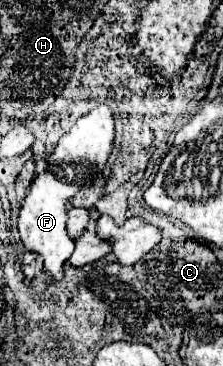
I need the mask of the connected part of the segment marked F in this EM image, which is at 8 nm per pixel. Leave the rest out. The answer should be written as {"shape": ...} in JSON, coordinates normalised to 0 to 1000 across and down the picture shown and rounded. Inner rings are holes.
{"shape":[[[435,287],[265,380],[247,413],[211,429],[211,462],[184,467],[130,511],[112,555],[85,582],[85,642],[112,680],[193,702],[211,746],[238,768],[283,757],[283,719],[318,702],[336,658],[300,637],[300,577],[327,566],[318,544],[390,500],[408,500],[480,456],[480,434],[516,380],[516,320],[480,287]]]}

